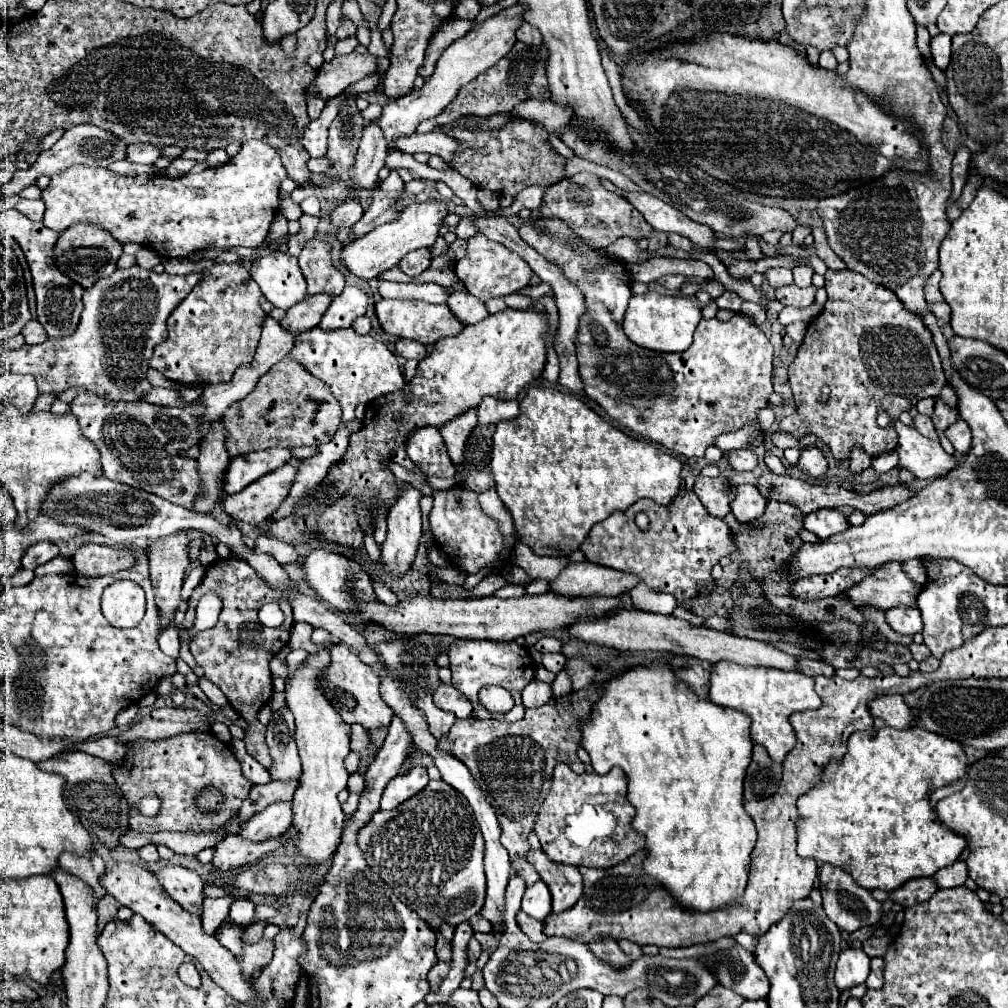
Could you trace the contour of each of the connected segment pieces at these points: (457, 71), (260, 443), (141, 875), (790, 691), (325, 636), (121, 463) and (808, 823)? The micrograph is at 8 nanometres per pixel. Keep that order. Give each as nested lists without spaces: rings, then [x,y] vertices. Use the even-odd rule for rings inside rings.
[[[515,4],[513,8],[499,12],[497,16],[485,20],[481,26],[469,30],[469,34],[465,34],[463,38],[453,42],[441,54],[441,58],[437,60],[433,76],[419,90],[413,90],[411,94],[395,98],[391,104],[387,104],[383,108],[383,116],[379,118],[379,128],[385,134],[389,150],[397,150],[395,138],[399,138],[401,134],[413,134],[415,132],[417,124],[423,120],[421,114],[429,114],[429,112],[441,114],[445,110],[445,106],[449,106],[453,102],[461,84],[469,84],[471,80],[475,80],[481,72],[491,68],[499,58],[503,58],[511,50],[511,46],[517,42],[515,30],[517,30],[517,26],[521,26],[521,14],[523,14],[523,8],[519,4]]]
[[[285,358],[277,362],[269,372],[265,372],[255,390],[247,394],[243,400],[233,402],[229,410],[223,414],[223,426],[225,426],[225,448],[231,458],[239,454],[249,454],[255,450],[267,450],[273,446],[321,446],[327,444],[341,420],[341,404],[337,398],[333,398],[329,386],[317,378],[313,378],[297,360]]]
[[[117,862],[111,868],[107,868],[105,874],[101,874],[101,886],[119,904],[123,904],[123,906],[131,908],[133,912],[141,914],[153,928],[157,928],[159,932],[163,932],[165,936],[169,936],[189,956],[197,958],[201,962],[201,966],[211,974],[211,978],[223,990],[227,990],[235,1000],[239,1000],[239,1002],[253,1000],[253,1004],[257,1004],[257,992],[251,988],[249,982],[243,980],[241,968],[239,968],[235,956],[227,948],[223,948],[213,934],[207,934],[201,928],[201,918],[199,916],[189,914],[185,908],[181,908],[175,900],[171,900],[165,894],[165,890],[161,892],[163,886],[157,882],[157,878],[147,868],[143,868],[139,864],[131,864],[131,862]]]
[[[717,662],[711,668],[709,700],[721,708],[733,708],[751,718],[751,738],[755,744],[767,748],[773,762],[783,762],[787,752],[795,746],[789,716],[793,712],[813,710],[821,706],[821,698],[813,688],[813,678],[801,672],[785,672],[777,668],[751,668],[733,662]]]
[[[313,630],[311,642],[319,650],[307,654],[303,664],[295,670],[293,678],[285,686],[285,700],[295,716],[295,742],[299,746],[299,756],[303,762],[301,784],[295,790],[293,798],[293,826],[299,838],[297,850],[309,862],[323,864],[337,850],[343,828],[345,814],[341,810],[337,794],[347,788],[349,772],[345,770],[345,758],[351,752],[351,726],[345,724],[343,718],[335,712],[335,708],[327,702],[321,686],[325,670],[329,668],[329,648],[335,644],[335,640],[327,630]]]
[[[79,390],[71,402],[71,412],[77,416],[85,438],[97,444],[109,480],[129,484],[183,508],[191,508],[201,486],[197,462],[185,456],[185,450],[195,446],[201,438],[193,408],[179,410],[151,406],[147,402],[105,402],[105,398],[89,394],[89,390]]]
[[[887,726],[869,732],[853,732],[847,740],[847,754],[841,760],[831,760],[819,786],[797,800],[801,814],[797,828],[797,854],[847,870],[855,882],[867,890],[881,888],[893,892],[907,880],[933,876],[937,870],[959,860],[967,840],[937,822],[929,806],[929,794],[937,786],[961,778],[965,768],[967,758],[961,744],[923,728],[897,730]]]

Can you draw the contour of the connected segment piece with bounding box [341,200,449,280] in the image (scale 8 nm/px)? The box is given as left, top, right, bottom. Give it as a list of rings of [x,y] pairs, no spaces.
[[[441,200],[415,202],[415,204],[407,206],[407,210],[403,210],[397,220],[391,220],[383,226],[377,226],[375,230],[371,230],[363,238],[359,238],[359,240],[351,242],[349,246],[345,246],[345,250],[341,254],[341,260],[355,276],[365,278],[365,280],[377,278],[379,272],[399,264],[399,260],[407,252],[431,246],[435,242],[435,238],[439,236],[439,228],[443,226],[443,220],[447,218],[447,214],[449,214],[449,208]]]

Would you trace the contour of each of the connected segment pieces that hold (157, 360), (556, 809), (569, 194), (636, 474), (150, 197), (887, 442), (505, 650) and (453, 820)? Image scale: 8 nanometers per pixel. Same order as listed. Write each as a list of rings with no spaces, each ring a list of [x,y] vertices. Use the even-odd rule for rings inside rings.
[[[215,264],[209,276],[169,316],[169,336],[153,350],[149,366],[187,386],[229,382],[233,372],[255,356],[265,320],[261,300],[263,294],[243,264]]]
[[[557,764],[553,786],[537,814],[535,834],[541,840],[543,852],[561,864],[611,868],[645,844],[643,836],[631,828],[635,808],[627,800],[627,778],[621,768],[607,774],[575,774],[567,764]]]
[[[581,172],[571,178],[563,178],[561,182],[553,184],[547,194],[543,196],[541,204],[543,218],[561,218],[565,220],[575,234],[579,234],[589,246],[593,248],[607,248],[621,236],[629,238],[647,238],[651,226],[641,218],[641,212],[633,210],[629,202],[609,190],[605,190],[597,176]]]
[[[529,388],[529,392],[525,394],[525,398],[521,400],[521,404],[525,404],[525,408],[523,408],[523,412],[517,418],[505,420],[505,422],[497,424],[495,434],[493,434],[493,456],[491,456],[491,464],[489,466],[491,466],[491,472],[493,472],[495,484],[497,484],[497,494],[503,500],[505,508],[513,516],[519,540],[523,544],[527,544],[537,556],[569,556],[575,550],[579,550],[579,546],[587,538],[587,534],[589,534],[589,530],[591,530],[593,524],[603,522],[605,518],[609,518],[615,512],[625,512],[639,498],[651,498],[653,502],[657,502],[661,506],[669,506],[673,502],[673,498],[679,494],[679,486],[681,486],[681,478],[679,478],[679,474],[681,474],[681,462],[677,458],[673,458],[671,454],[667,454],[665,450],[661,450],[653,442],[635,440],[635,438],[623,434],[621,430],[613,428],[601,416],[597,416],[583,400],[579,400],[577,396],[563,394],[563,392],[551,390],[551,388]]]
[[[249,140],[225,166],[207,168],[181,178],[167,176],[121,176],[109,168],[71,166],[51,176],[41,200],[47,210],[43,224],[55,232],[77,222],[101,224],[119,242],[139,242],[153,248],[161,258],[187,258],[205,248],[261,246],[279,206],[279,184],[287,178],[285,166],[273,146]]]
[[[827,270],[825,274],[827,304],[819,316],[815,316],[809,326],[803,344],[797,350],[793,364],[789,366],[789,384],[793,390],[797,412],[785,416],[779,424],[779,432],[787,432],[797,440],[815,434],[819,436],[833,452],[837,460],[849,458],[851,446],[859,444],[869,456],[879,456],[881,452],[891,452],[897,446],[897,434],[893,428],[879,428],[875,418],[881,410],[889,410],[893,416],[899,416],[903,410],[913,408],[921,398],[935,398],[947,378],[943,374],[941,358],[933,344],[933,336],[919,316],[909,312],[899,298],[889,292],[885,286],[869,282],[865,276],[841,270]],[[829,386],[829,402],[823,404],[821,390]]]
[[[455,640],[449,646],[449,660],[451,660],[451,672],[453,672],[453,686],[463,692],[471,704],[473,704],[473,716],[475,718],[495,718],[495,720],[521,720],[525,706],[521,704],[521,690],[533,680],[533,660],[529,656],[529,652],[525,648],[521,648],[515,642],[493,642],[493,640]],[[487,684],[497,684],[503,686],[505,690],[511,692],[511,696],[515,698],[515,706],[507,712],[507,714],[495,714],[485,710],[479,700],[477,694],[483,686]]]
[[[429,782],[419,794],[389,812],[375,812],[357,832],[367,866],[389,884],[431,928],[461,924],[485,902],[485,842],[467,800],[445,782]]]

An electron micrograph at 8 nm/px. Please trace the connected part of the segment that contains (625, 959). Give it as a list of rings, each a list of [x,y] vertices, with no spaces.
[[[611,938],[593,940],[593,942],[589,942],[589,948],[593,950],[593,954],[595,954],[597,958],[601,958],[601,960],[613,964],[615,968],[623,968],[623,966],[627,966],[627,964],[631,962],[629,956],[623,954],[621,948],[617,946],[617,942],[611,940]]]

